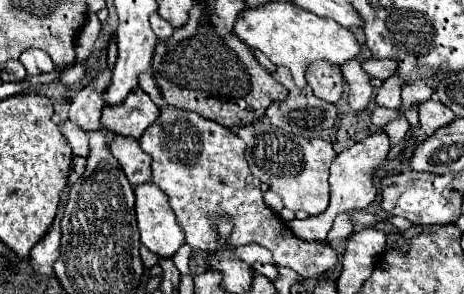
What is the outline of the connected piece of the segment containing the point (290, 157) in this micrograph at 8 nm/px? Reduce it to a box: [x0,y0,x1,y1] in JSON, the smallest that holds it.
[233,116,337,216]

